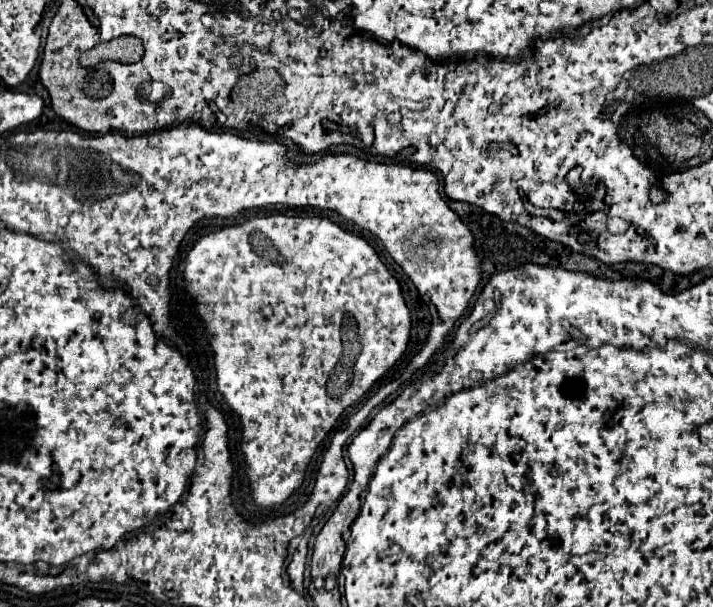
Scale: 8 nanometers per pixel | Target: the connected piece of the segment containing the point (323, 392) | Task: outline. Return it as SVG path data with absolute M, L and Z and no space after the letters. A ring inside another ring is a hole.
M275 214L275 216L254 216L237 228L221 228L209 236L203 236L193 246L193 250L189 252L185 260L185 288L195 300L195 310L199 318L205 322L207 334L211 336L211 346L217 352L215 368L217 368L219 390L225 396L225 402L229 404L229 408L241 416L241 422L245 428L241 448L245 454L245 462L249 466L247 476L251 484L251 496L255 504L259 506L277 506L285 502L301 486L311 456L315 454L317 446L327 436L327 432L333 428L339 414L347 406L355 404L371 388L371 384L379 380L403 356L407 342L409 342L411 316L403 302L401 286L387 272L385 264L379 260L375 250L363 238L351 232L345 232L329 218L299 218L299 216ZM267 306L273 310L271 316L263 314L263 308ZM331 374L333 374L333 386L327 386L327 380L331 378Z

